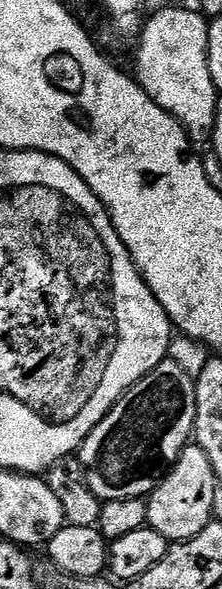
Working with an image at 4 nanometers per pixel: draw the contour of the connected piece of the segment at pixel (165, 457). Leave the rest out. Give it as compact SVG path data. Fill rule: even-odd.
M165 359L120 396L118 403L102 419L102 423L90 431L80 446L78 456L84 464L88 486L101 502L131 497L147 498L175 465L182 450L193 440L195 428L196 382L190 375L186 375L186 371L182 371L182 367L178 367L178 363Z

